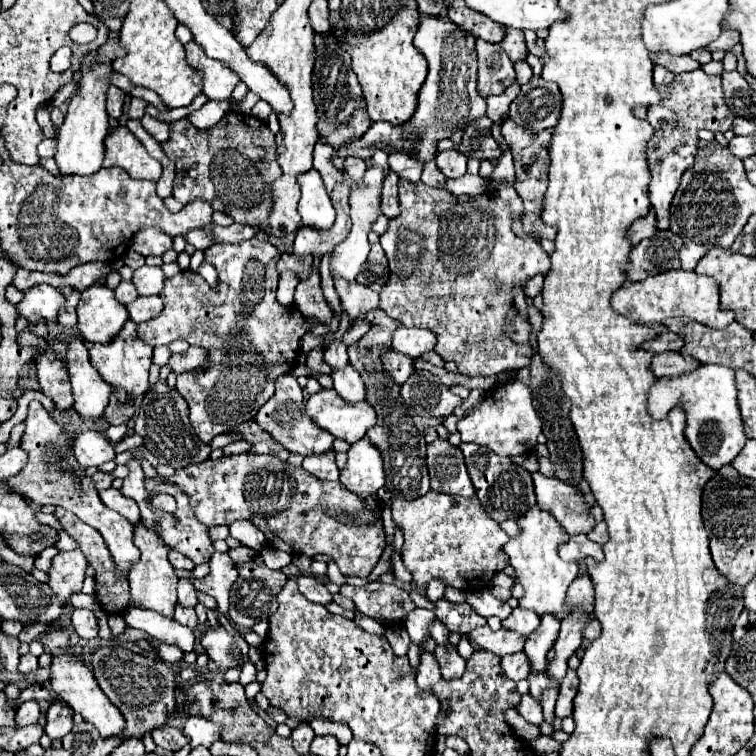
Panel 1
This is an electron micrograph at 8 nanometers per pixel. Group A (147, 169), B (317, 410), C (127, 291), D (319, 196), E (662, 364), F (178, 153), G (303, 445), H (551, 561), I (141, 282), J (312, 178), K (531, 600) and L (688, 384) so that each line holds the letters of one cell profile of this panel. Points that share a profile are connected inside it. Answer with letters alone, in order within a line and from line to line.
A
B
C
D J
E
F
G
H K
I
L

